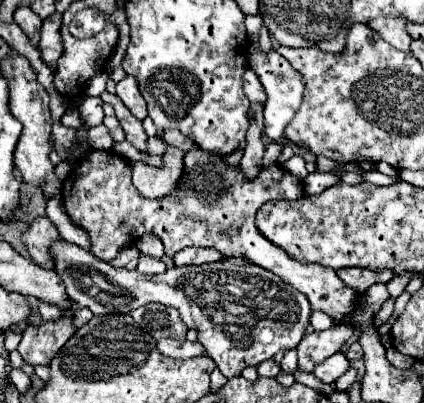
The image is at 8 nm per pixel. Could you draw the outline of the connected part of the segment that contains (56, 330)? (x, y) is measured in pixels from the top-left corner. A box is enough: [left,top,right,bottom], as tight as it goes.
[19,310,75,366]

